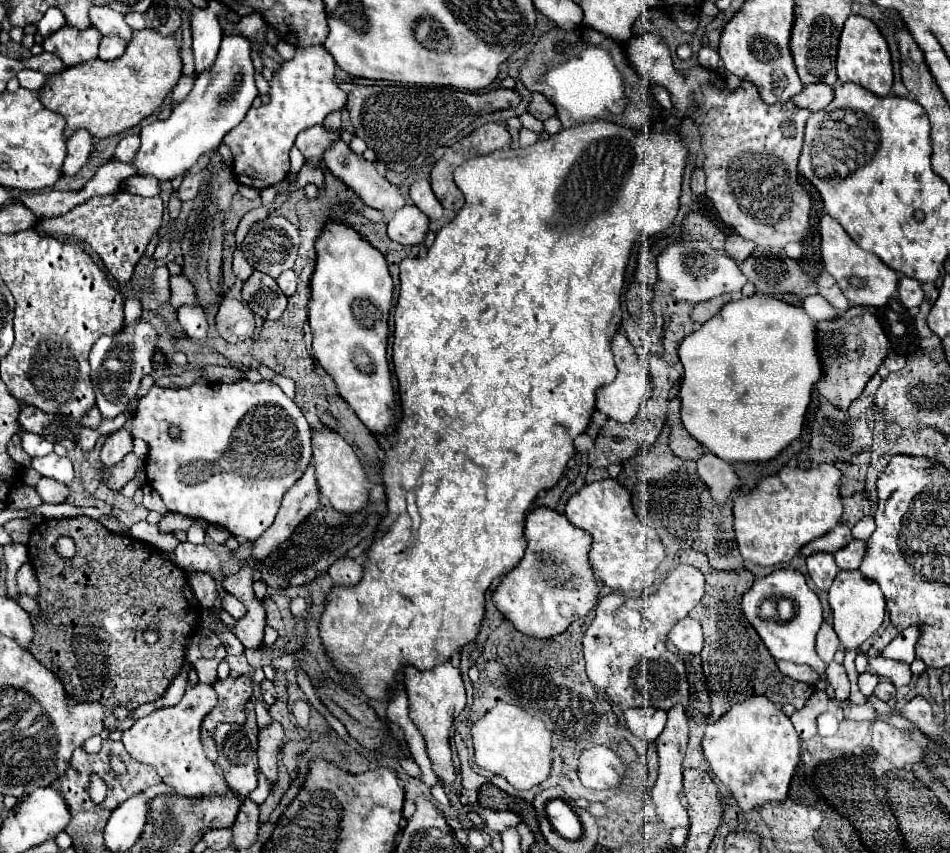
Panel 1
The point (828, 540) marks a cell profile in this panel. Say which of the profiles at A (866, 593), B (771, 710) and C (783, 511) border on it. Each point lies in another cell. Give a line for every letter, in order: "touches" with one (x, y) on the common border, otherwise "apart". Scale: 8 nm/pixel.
A: apart
B: apart
C: touches (818, 537)

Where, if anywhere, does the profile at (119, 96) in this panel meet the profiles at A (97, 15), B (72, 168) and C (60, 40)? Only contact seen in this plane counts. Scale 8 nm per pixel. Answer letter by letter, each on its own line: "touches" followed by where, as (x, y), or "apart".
A: touches (131, 37)
B: touches (86, 129)
C: touches (82, 62)

